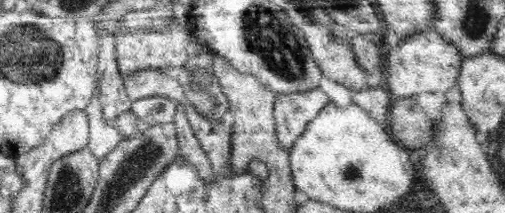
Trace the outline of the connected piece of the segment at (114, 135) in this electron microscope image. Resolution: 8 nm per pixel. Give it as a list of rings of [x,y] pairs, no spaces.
[[[97,82],[96,88],[94,88],[94,96],[90,100],[90,104],[85,108],[88,114],[89,121],[89,143],[87,147],[94,153],[96,160],[100,162],[116,145],[123,139],[119,130],[114,125],[108,125],[106,118],[104,117],[104,112],[102,111],[102,105],[97,93]]]

